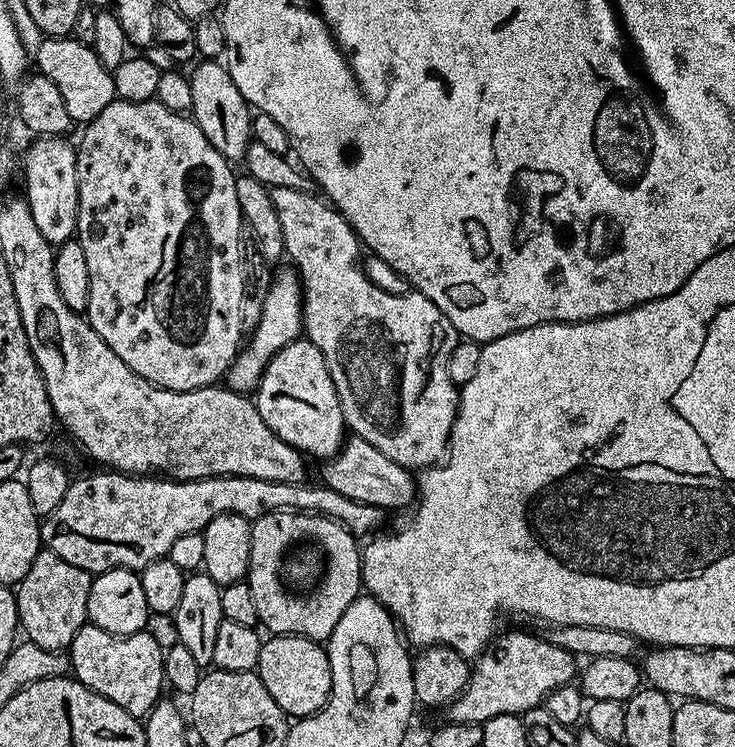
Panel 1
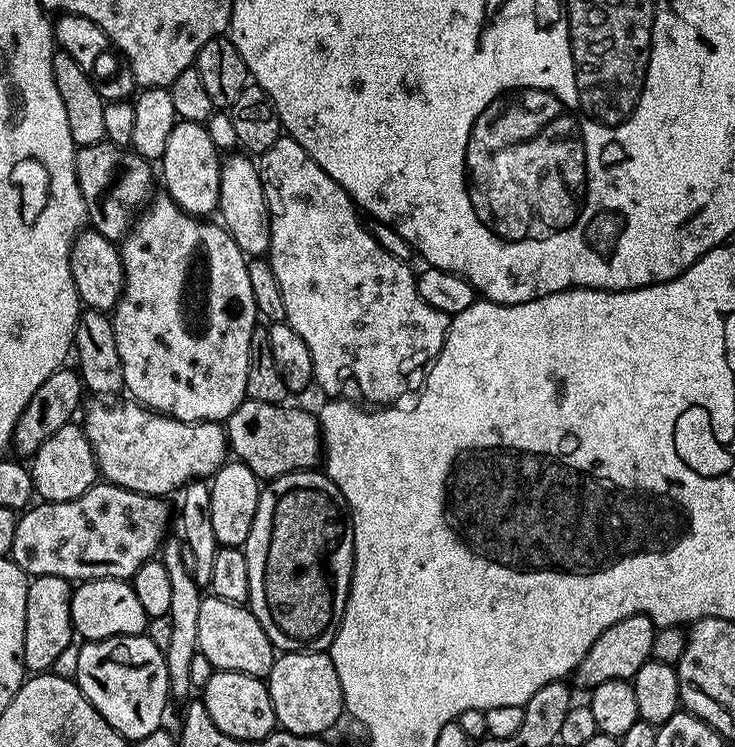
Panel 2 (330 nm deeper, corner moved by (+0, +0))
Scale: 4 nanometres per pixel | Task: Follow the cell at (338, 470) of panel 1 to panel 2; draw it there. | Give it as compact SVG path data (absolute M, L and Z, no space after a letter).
M245 398L226 421L231 455L246 466L262 482L276 480L291 472L312 470L322 460L322 437L317 413L304 408L288 408L284 404L258 402Z

